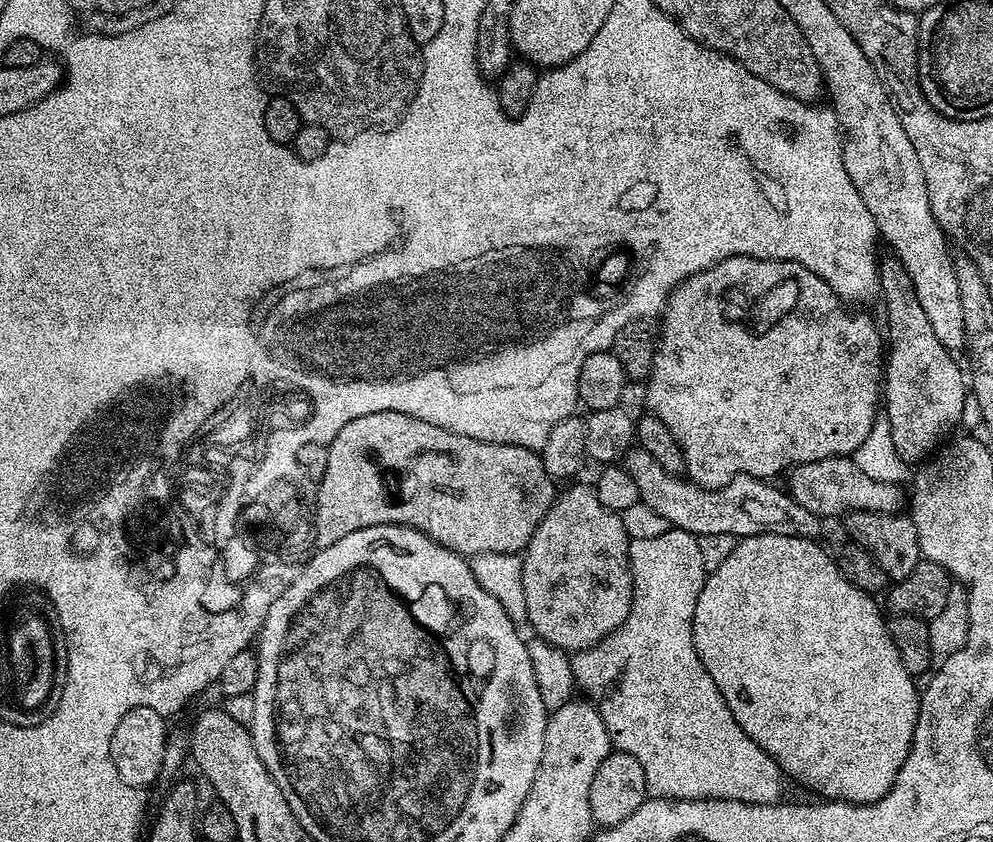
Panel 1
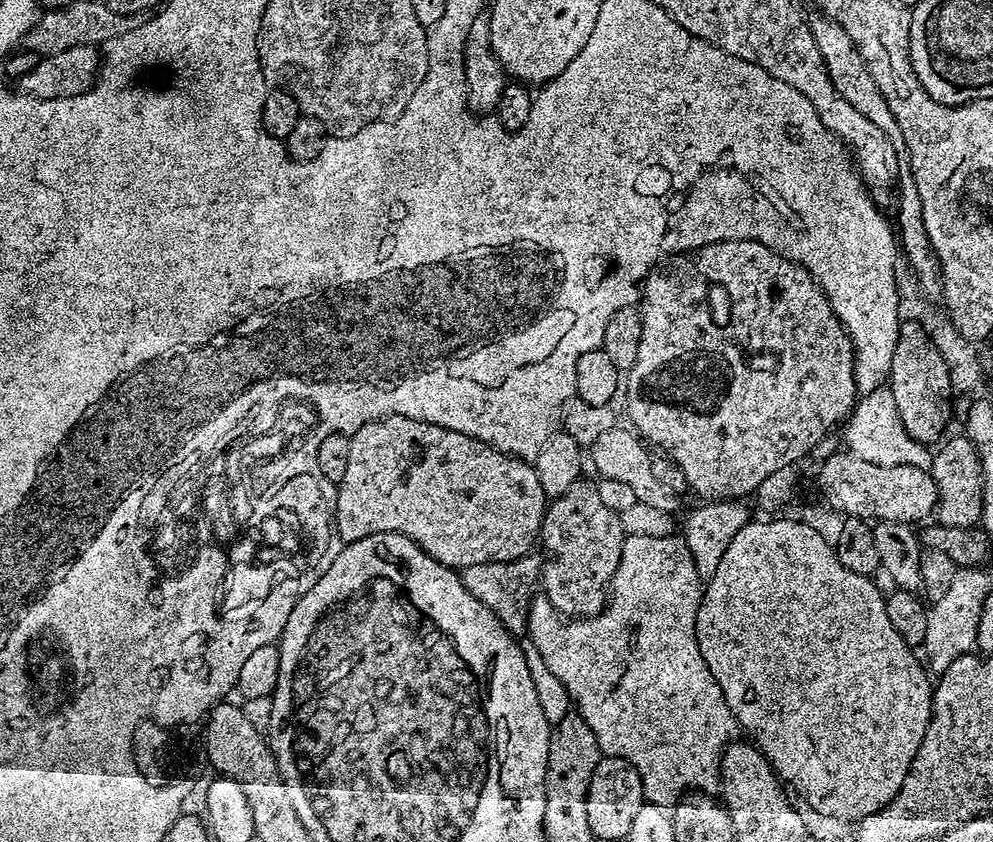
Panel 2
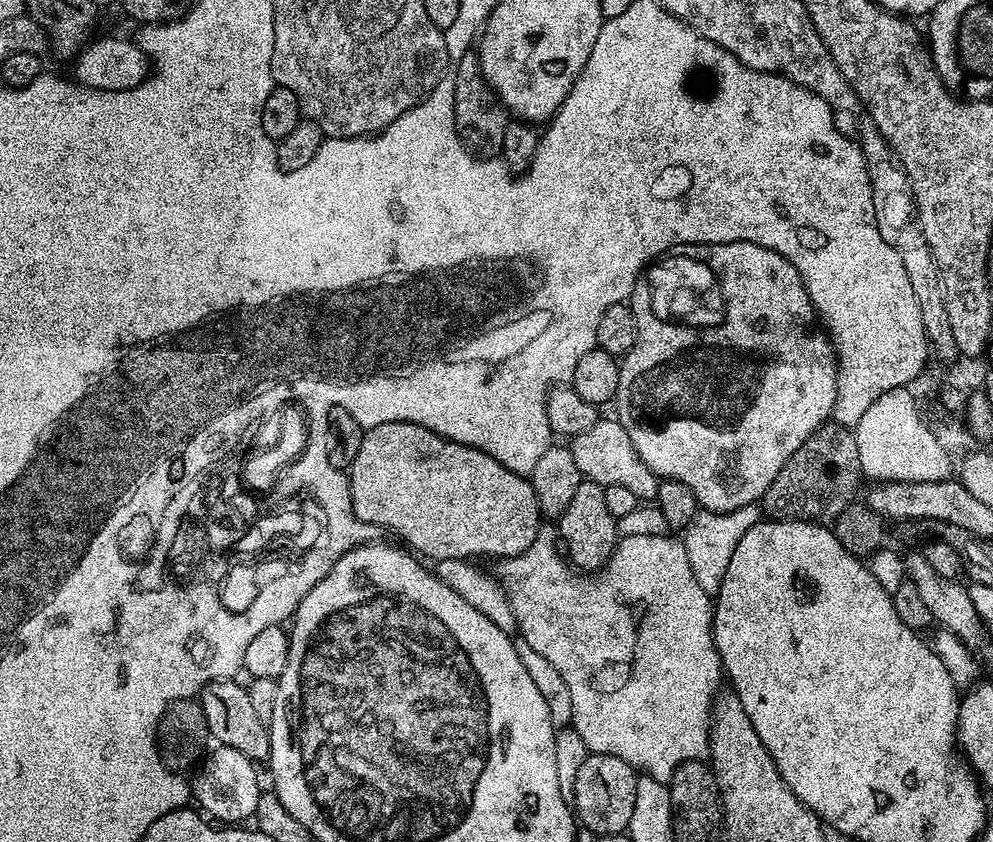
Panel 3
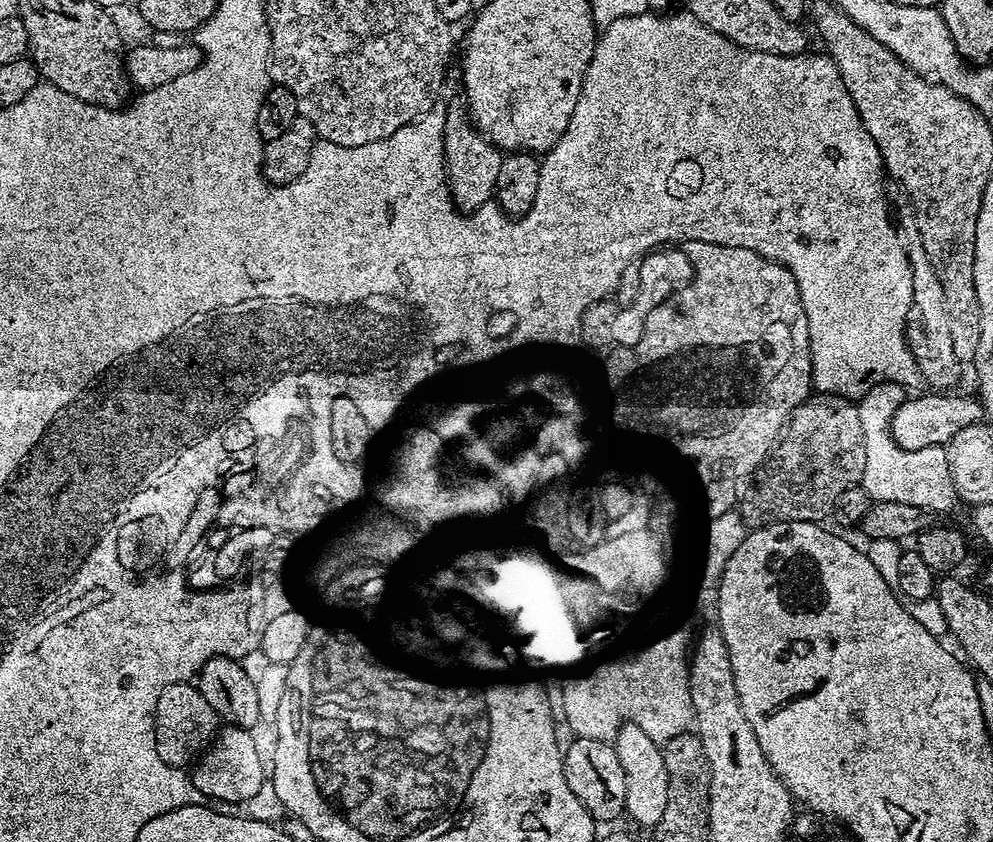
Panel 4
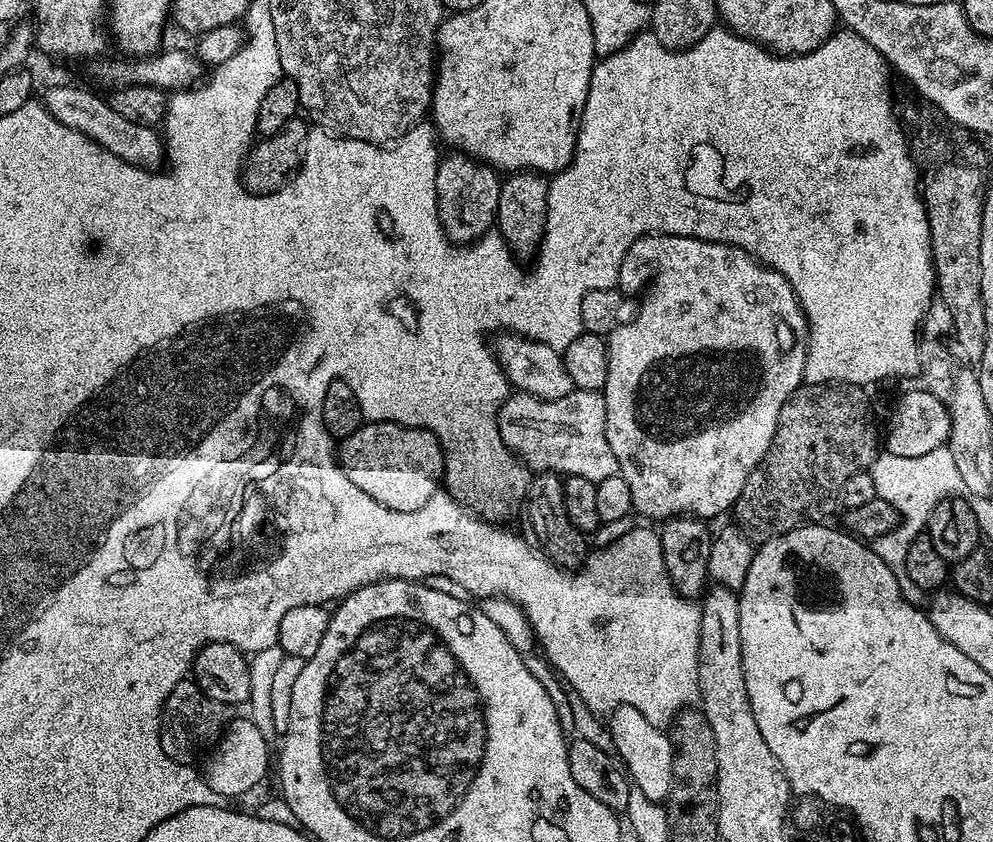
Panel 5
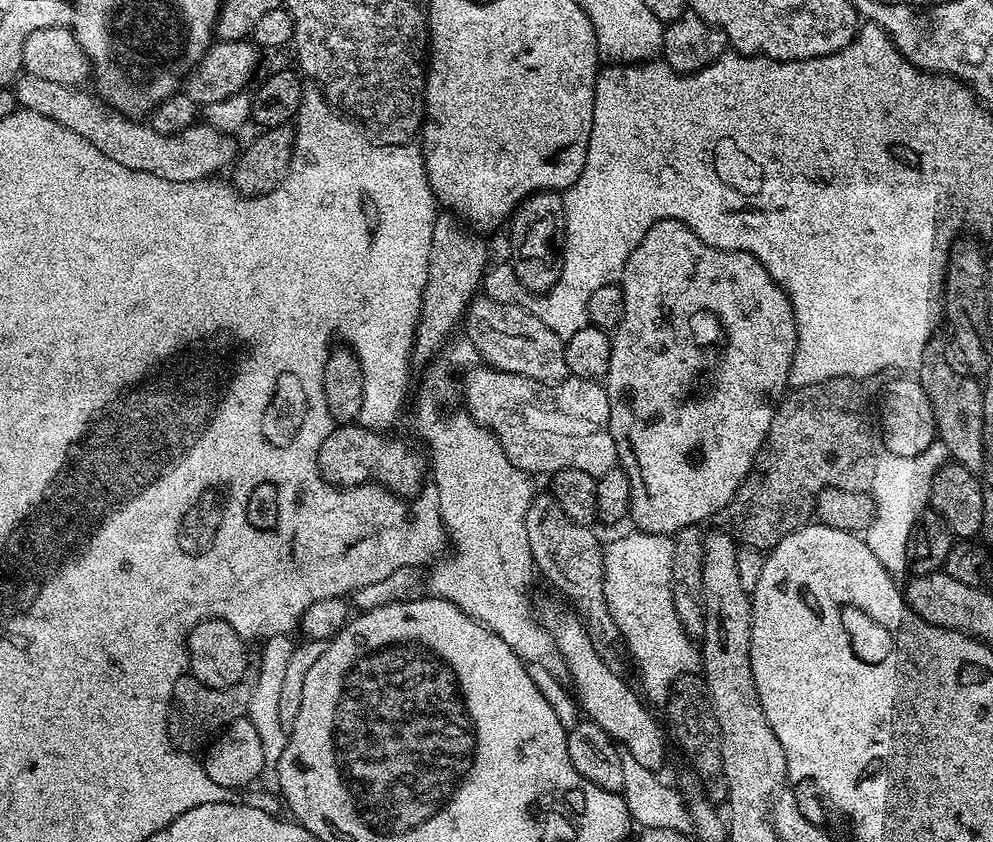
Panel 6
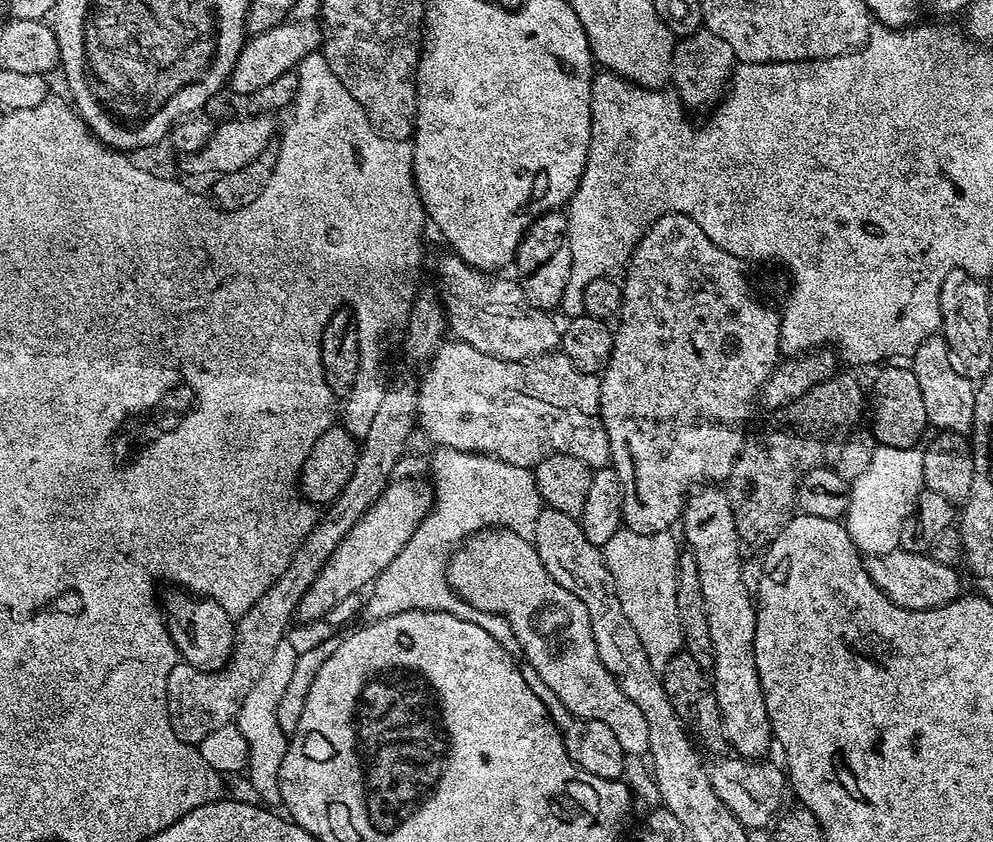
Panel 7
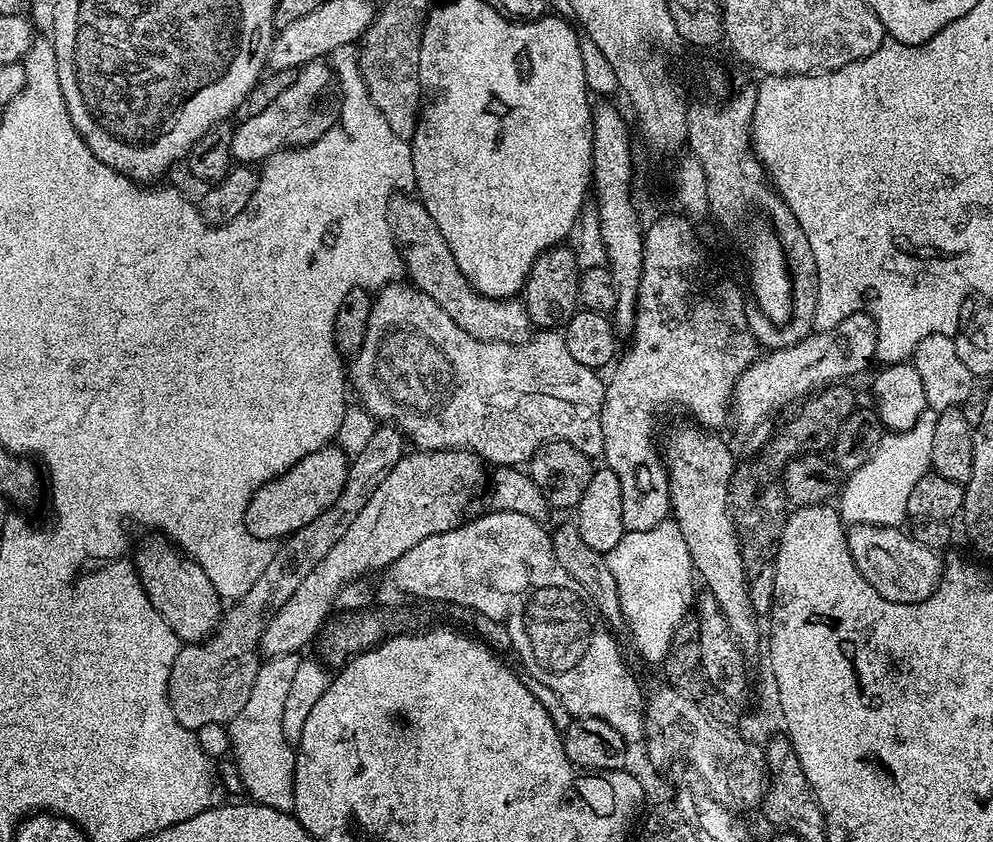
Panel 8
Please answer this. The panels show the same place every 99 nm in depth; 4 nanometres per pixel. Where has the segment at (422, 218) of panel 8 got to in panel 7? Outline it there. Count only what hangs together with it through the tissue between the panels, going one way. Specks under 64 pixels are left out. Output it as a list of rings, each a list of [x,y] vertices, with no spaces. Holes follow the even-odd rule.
[[[455,254],[447,255],[436,260],[435,283],[438,285],[440,303],[444,305],[447,327],[455,339],[474,346],[474,350],[482,350],[482,354],[490,354],[503,360],[535,360],[538,356],[546,356],[560,348],[562,332],[558,324],[556,328],[549,313],[538,310],[530,306],[530,302],[526,302],[526,294],[522,294],[515,279],[503,280],[503,275],[480,272],[462,262],[462,258]]]

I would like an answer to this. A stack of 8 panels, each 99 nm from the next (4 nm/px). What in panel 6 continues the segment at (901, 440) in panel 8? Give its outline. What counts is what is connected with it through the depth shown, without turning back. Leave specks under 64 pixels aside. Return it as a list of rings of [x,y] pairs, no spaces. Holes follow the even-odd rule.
[[[936,438],[932,444],[914,457],[894,457],[885,455],[876,465],[874,486],[870,500],[876,503],[876,513],[868,524],[868,533],[863,533],[863,540],[868,543],[874,558],[882,562],[884,569],[893,578],[909,575],[906,562],[906,546],[917,520],[929,507],[931,483],[941,467],[949,463],[950,457],[946,446]]]

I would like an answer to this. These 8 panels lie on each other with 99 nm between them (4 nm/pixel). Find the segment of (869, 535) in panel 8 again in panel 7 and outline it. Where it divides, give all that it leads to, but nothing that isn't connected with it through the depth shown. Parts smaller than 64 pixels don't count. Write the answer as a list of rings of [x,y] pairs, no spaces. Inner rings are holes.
[[[897,550],[881,556],[869,556],[866,567],[874,586],[878,586],[878,590],[882,590],[882,594],[886,594],[890,602],[906,610],[941,608],[943,604],[955,600],[962,592],[957,569],[951,564],[938,562],[930,554],[923,552]]]

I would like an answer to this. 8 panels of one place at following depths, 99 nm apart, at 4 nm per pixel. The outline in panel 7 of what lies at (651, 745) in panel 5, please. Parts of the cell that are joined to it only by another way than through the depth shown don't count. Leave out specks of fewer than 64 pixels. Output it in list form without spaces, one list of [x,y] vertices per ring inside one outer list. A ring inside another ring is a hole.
[[[485,528],[466,537],[448,559],[448,581],[463,600],[470,602],[470,606],[504,616],[506,622],[514,626],[514,634],[518,634],[518,642],[524,651],[523,659],[528,660],[537,678],[556,695],[557,702],[569,712],[569,717],[606,722],[606,726],[618,734],[618,742],[622,742],[622,750],[628,756],[643,757],[647,753],[650,733],[646,727],[646,714],[642,714],[642,710],[622,694],[618,681],[608,673],[606,666],[602,666],[598,646],[594,646],[594,630],[590,630],[590,614],[586,614],[586,606],[582,606],[566,586],[558,586],[558,582],[550,578],[546,566],[542,566],[542,558],[538,558],[536,545],[529,537],[514,534],[509,528]]]

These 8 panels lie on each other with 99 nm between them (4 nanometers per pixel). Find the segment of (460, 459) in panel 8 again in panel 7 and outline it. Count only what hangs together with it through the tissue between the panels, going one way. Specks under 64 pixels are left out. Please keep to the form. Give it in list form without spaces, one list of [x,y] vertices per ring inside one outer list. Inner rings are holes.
[[[396,478],[389,483],[388,487],[384,489],[384,493],[366,510],[364,517],[350,529],[346,538],[342,538],[342,542],[334,550],[332,557],[322,566],[322,570],[316,575],[314,582],[310,582],[306,594],[302,594],[296,607],[295,619],[297,621],[323,621],[327,617],[328,611],[334,606],[338,606],[338,602],[342,602],[342,598],[350,598],[350,594],[355,592],[363,593],[372,581],[378,578],[378,574],[382,574],[382,570],[386,570],[386,566],[390,566],[390,562],[394,562],[394,558],[398,558],[398,554],[402,554],[402,550],[408,546],[416,527],[428,517],[428,513],[434,507],[433,485],[427,479],[424,480],[399,480]]]

